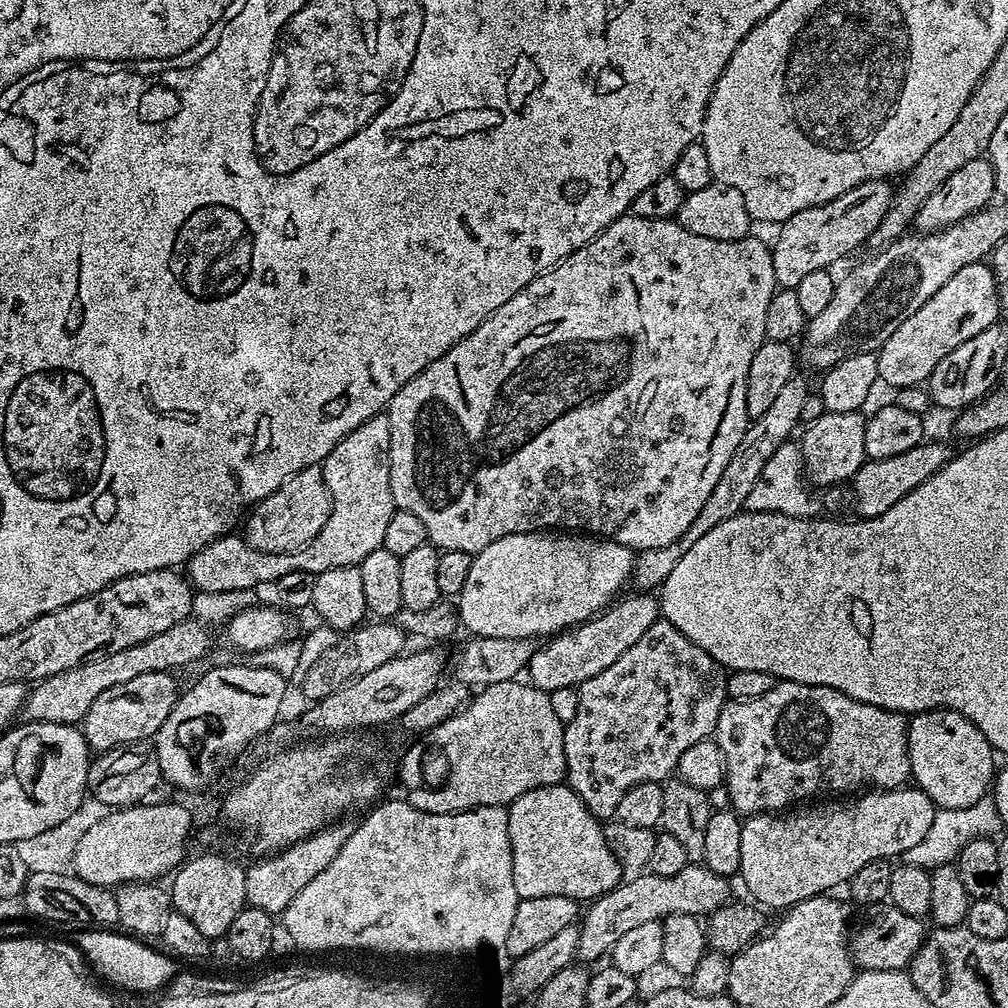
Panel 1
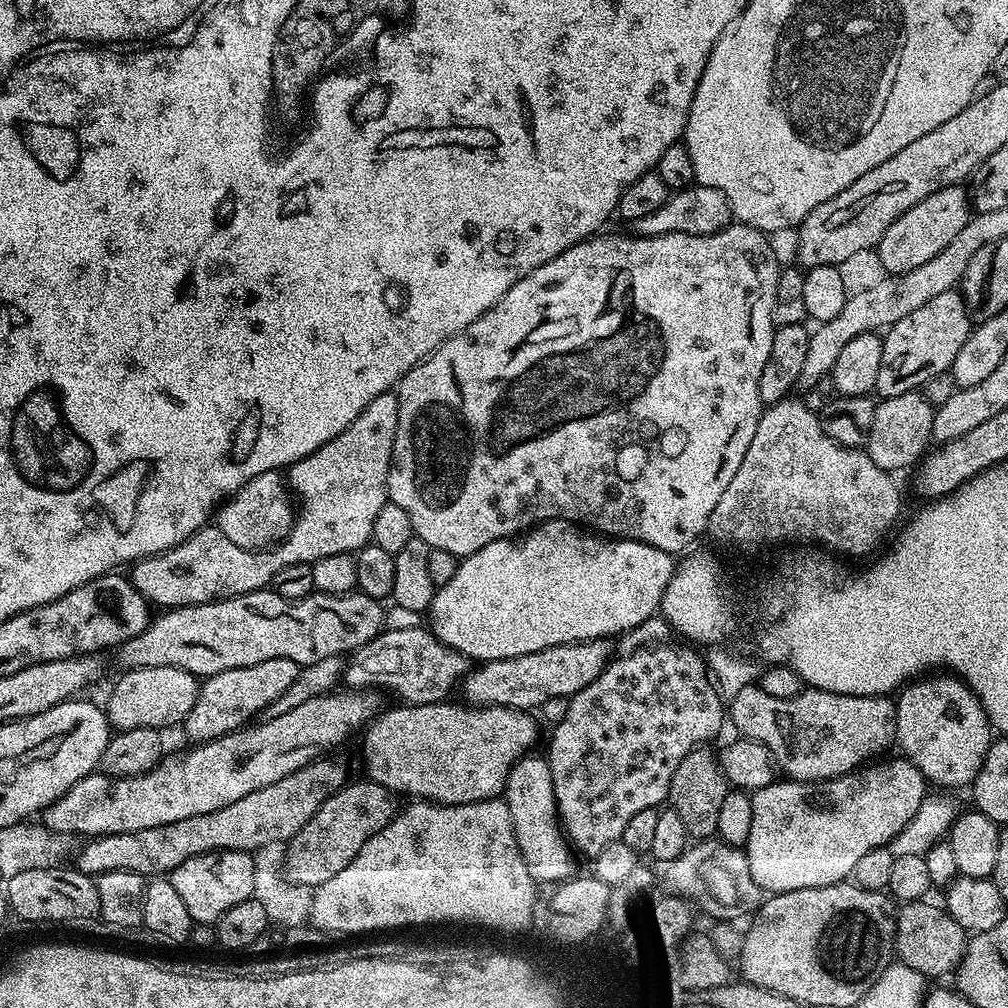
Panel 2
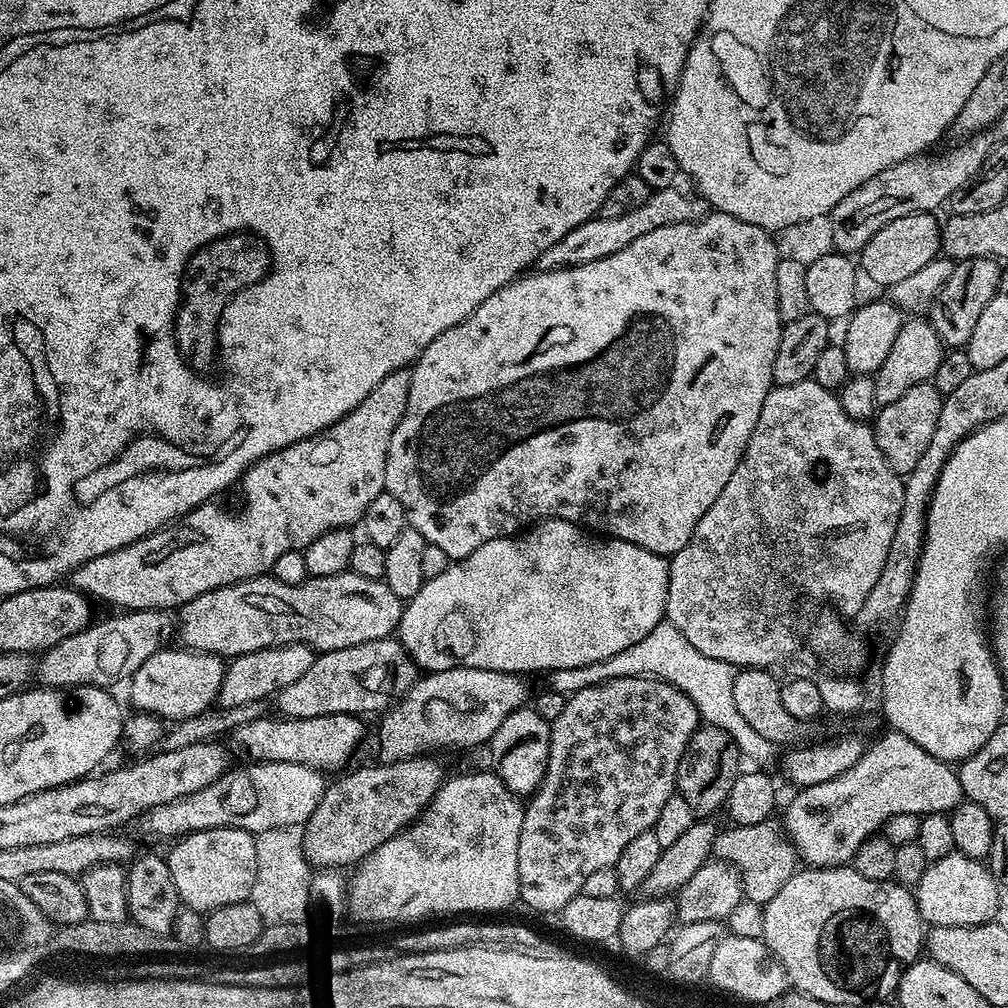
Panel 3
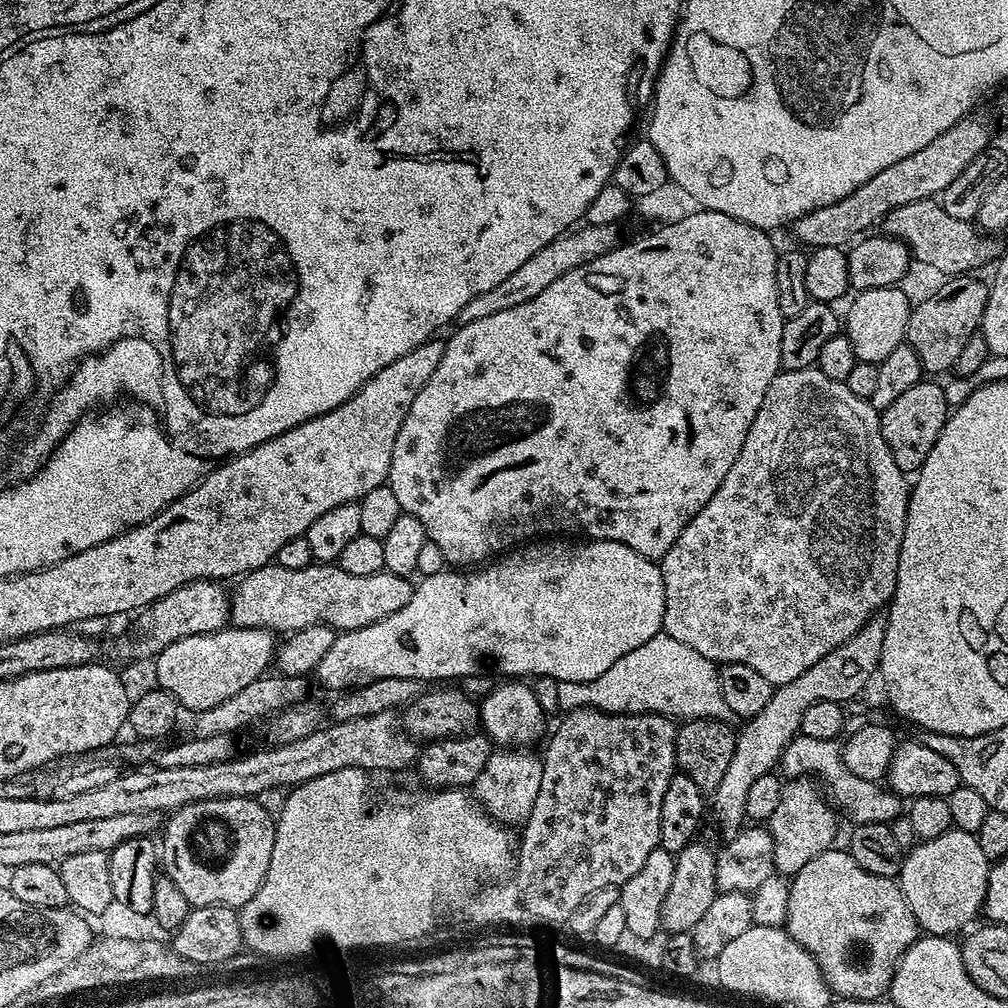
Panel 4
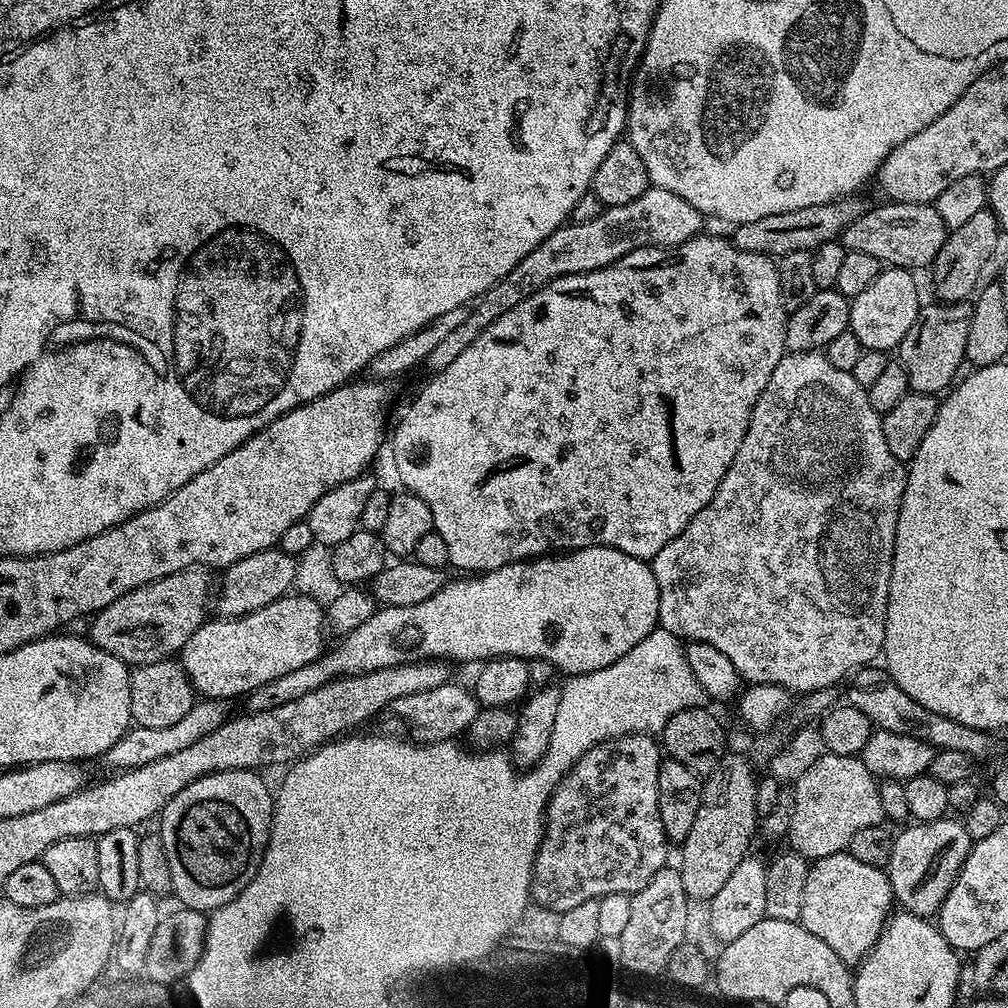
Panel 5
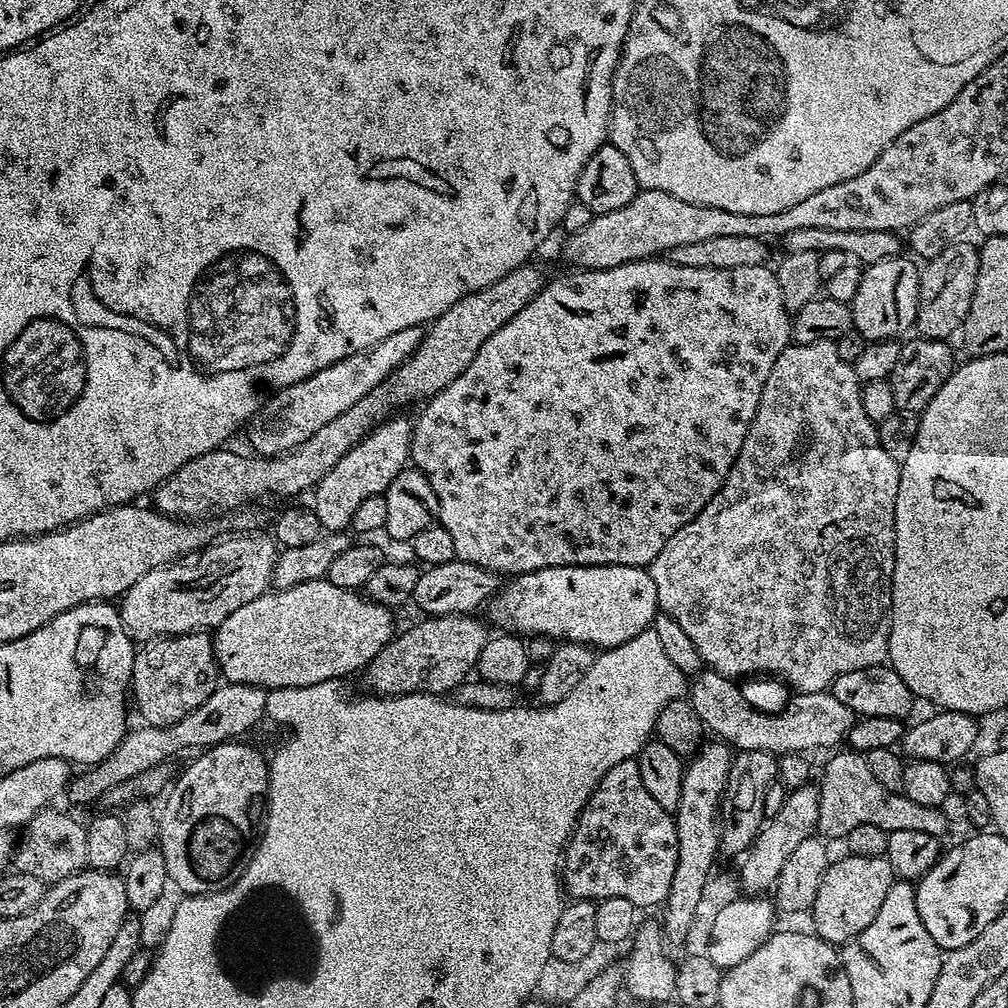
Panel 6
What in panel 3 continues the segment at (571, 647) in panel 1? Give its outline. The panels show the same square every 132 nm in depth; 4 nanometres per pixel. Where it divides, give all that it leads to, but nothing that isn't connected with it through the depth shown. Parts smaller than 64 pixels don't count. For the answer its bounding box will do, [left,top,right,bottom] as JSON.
[382,668,530,764]

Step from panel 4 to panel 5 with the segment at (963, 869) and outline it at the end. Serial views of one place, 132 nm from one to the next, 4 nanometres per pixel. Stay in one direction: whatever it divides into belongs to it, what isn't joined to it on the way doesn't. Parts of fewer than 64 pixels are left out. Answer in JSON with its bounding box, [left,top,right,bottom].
[886,818,974,918]

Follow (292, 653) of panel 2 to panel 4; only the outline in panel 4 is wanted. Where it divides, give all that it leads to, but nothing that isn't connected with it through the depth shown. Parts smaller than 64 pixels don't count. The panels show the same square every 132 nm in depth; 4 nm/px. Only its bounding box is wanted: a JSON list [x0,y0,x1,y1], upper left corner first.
[230,562,413,634]

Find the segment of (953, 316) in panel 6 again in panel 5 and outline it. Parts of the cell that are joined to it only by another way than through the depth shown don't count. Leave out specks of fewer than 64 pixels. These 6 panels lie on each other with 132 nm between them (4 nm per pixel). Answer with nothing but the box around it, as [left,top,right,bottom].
[930,210,1002,304]

